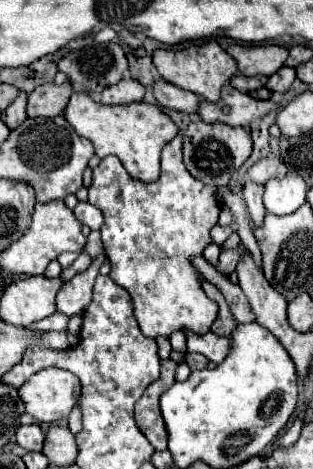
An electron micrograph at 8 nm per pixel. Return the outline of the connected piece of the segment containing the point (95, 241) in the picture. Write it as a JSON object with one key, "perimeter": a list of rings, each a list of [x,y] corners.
{"perimeter":[[[95,230],[95,232],[91,232],[91,234],[89,234],[89,238],[87,238],[85,252],[89,252],[89,254],[91,254],[91,258],[95,258],[95,256],[101,252],[101,248],[103,248],[103,244],[101,244],[101,234]]]}

